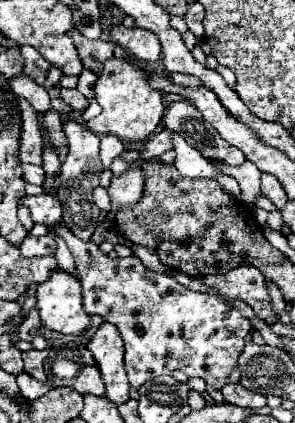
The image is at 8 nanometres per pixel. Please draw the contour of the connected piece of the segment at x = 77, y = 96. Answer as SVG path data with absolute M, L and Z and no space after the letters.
M62 88L62 90L60 90L60 94L62 94L64 102L66 102L66 104L70 104L74 110L86 110L88 100L86 100L78 90L66 90L66 88Z

